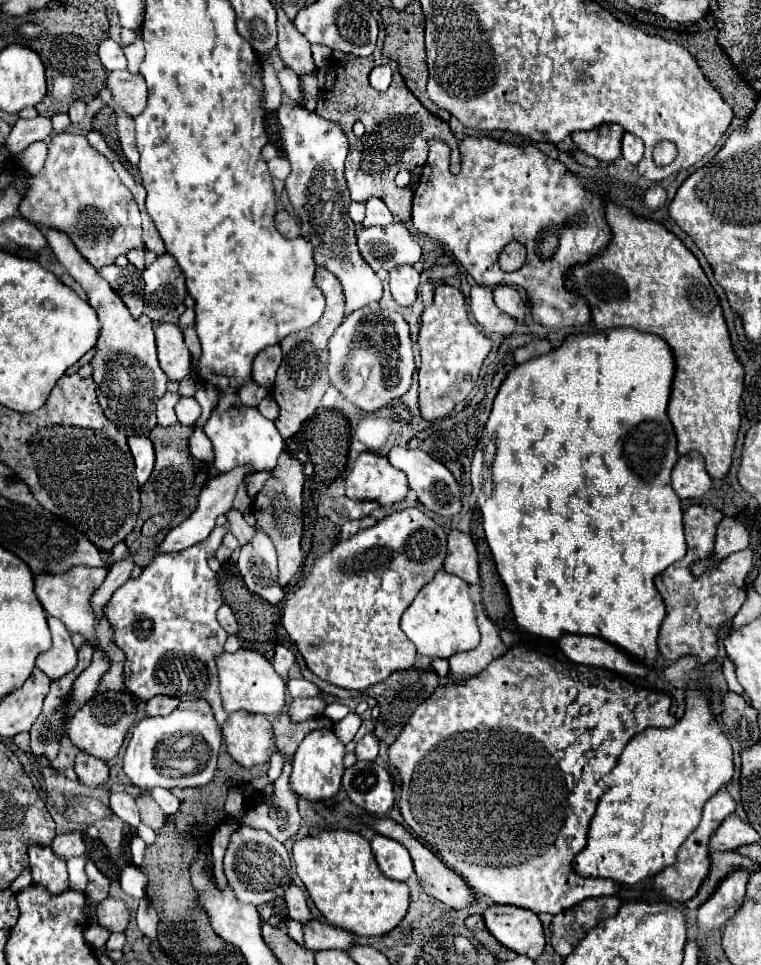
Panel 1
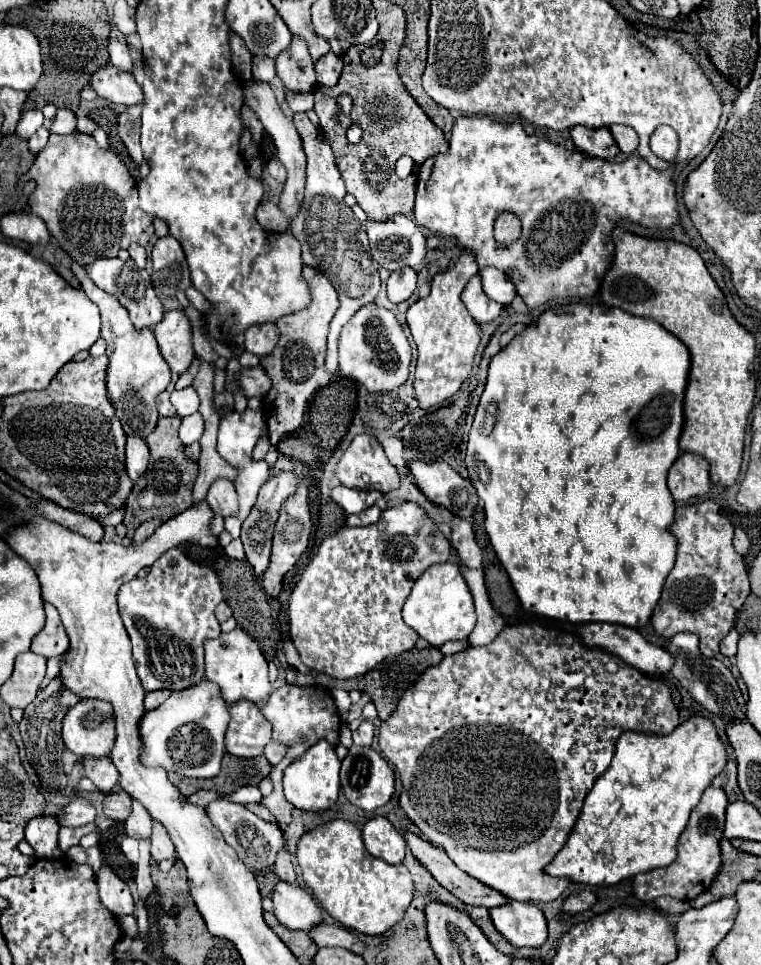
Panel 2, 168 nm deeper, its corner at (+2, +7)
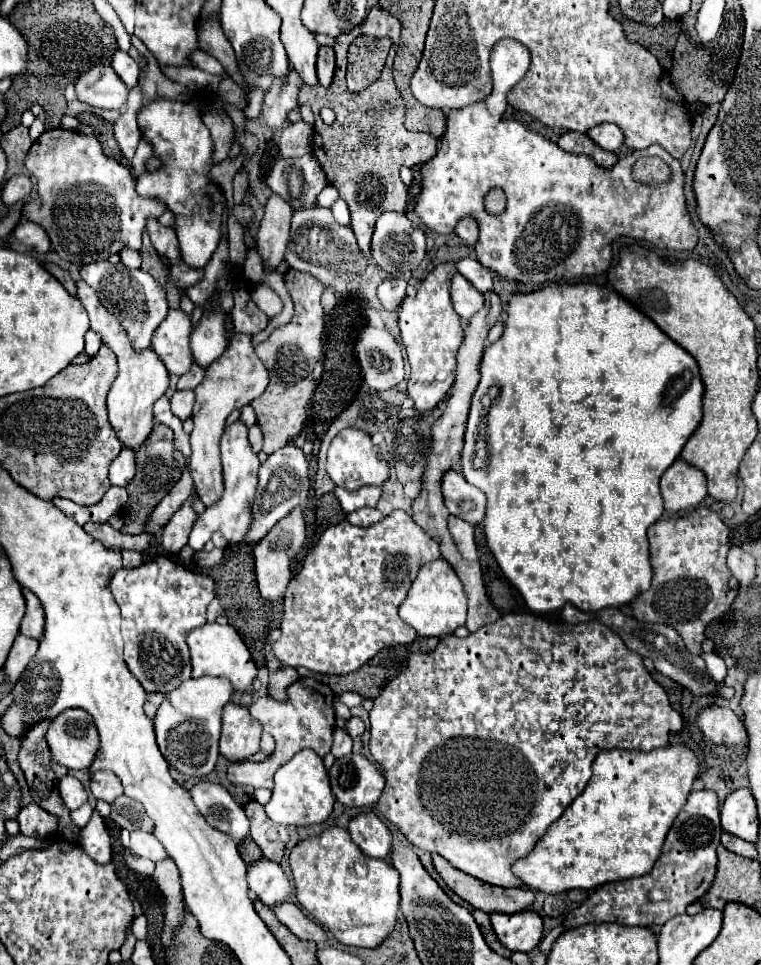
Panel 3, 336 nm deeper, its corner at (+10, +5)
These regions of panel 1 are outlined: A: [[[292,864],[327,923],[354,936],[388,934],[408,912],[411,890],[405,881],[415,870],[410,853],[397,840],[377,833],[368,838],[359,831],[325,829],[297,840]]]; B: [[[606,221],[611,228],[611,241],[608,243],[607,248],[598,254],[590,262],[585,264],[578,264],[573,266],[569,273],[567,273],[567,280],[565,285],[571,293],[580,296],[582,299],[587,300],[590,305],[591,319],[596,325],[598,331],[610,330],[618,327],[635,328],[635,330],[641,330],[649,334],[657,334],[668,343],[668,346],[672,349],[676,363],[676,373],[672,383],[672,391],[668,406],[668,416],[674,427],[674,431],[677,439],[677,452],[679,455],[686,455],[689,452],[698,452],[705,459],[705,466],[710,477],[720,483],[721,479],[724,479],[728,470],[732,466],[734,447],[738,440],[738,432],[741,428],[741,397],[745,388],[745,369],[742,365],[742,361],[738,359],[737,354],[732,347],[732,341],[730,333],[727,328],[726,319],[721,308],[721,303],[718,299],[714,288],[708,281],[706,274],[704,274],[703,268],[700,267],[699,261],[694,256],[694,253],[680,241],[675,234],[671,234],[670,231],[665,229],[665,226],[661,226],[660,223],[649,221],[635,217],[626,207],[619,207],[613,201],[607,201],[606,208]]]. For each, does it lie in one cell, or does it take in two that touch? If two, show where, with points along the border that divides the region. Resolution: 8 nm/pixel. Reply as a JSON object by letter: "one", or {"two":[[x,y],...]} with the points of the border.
{"A":{"two":[[370,838],[371,853],[377,867],[391,879],[404,882]]},"B":"one"}

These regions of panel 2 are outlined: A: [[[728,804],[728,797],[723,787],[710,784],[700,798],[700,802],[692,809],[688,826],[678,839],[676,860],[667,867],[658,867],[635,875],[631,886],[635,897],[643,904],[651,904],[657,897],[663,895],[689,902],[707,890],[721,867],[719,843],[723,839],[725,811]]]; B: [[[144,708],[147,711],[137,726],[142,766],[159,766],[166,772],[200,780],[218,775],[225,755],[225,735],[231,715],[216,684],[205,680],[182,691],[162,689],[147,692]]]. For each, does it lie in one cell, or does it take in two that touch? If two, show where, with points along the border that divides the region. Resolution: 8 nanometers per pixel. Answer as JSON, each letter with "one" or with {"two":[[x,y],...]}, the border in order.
{"A":"one","B":{"two":[[172,694],[158,706],[147,710]]}}

